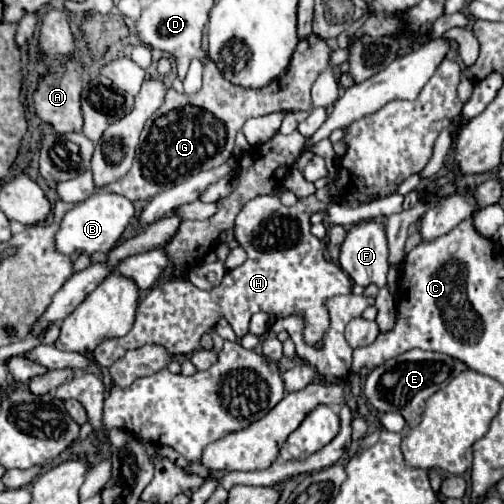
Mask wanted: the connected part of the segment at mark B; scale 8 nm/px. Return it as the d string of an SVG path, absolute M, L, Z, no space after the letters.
M97 192L91 198L83 200L81 204L75 204L61 220L59 232L55 236L55 248L61 254L71 254L71 252L83 252L83 254L93 254L93 252L111 252L129 226L129 220L133 218L133 204L119 194L109 194L109 192Z

